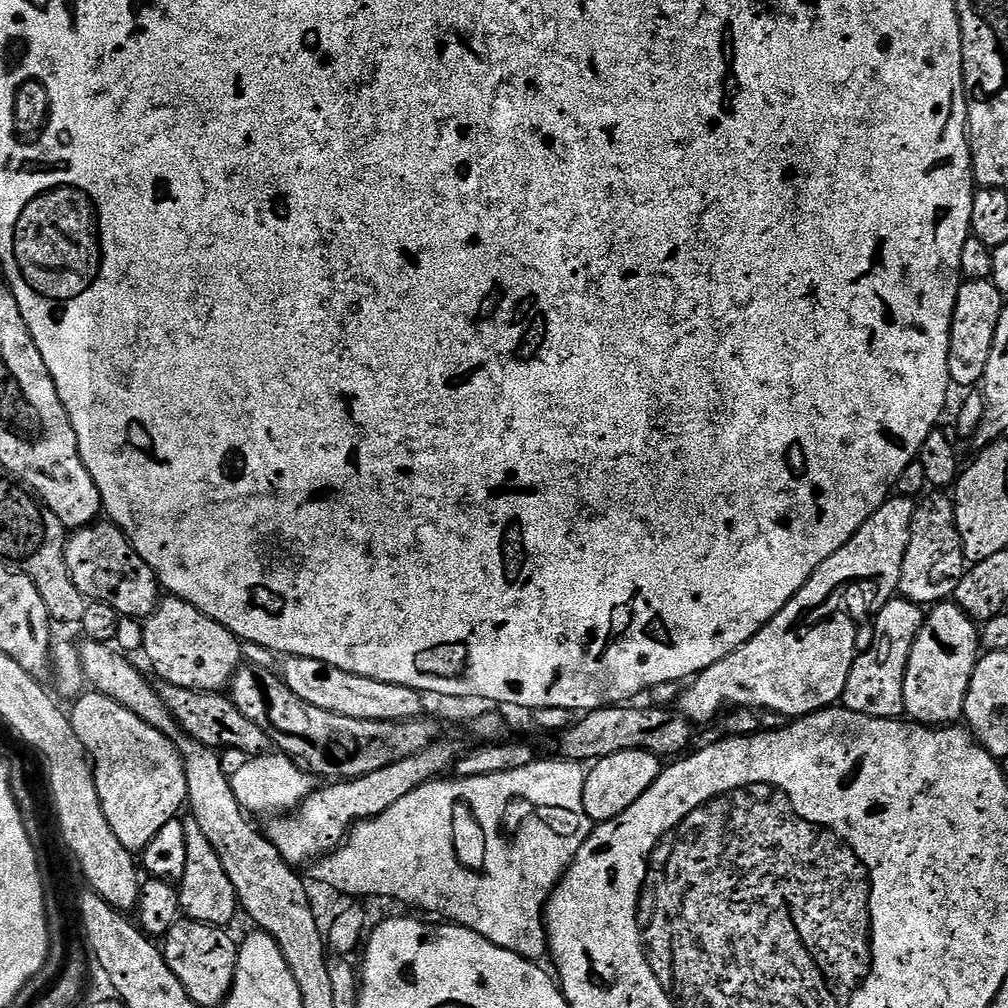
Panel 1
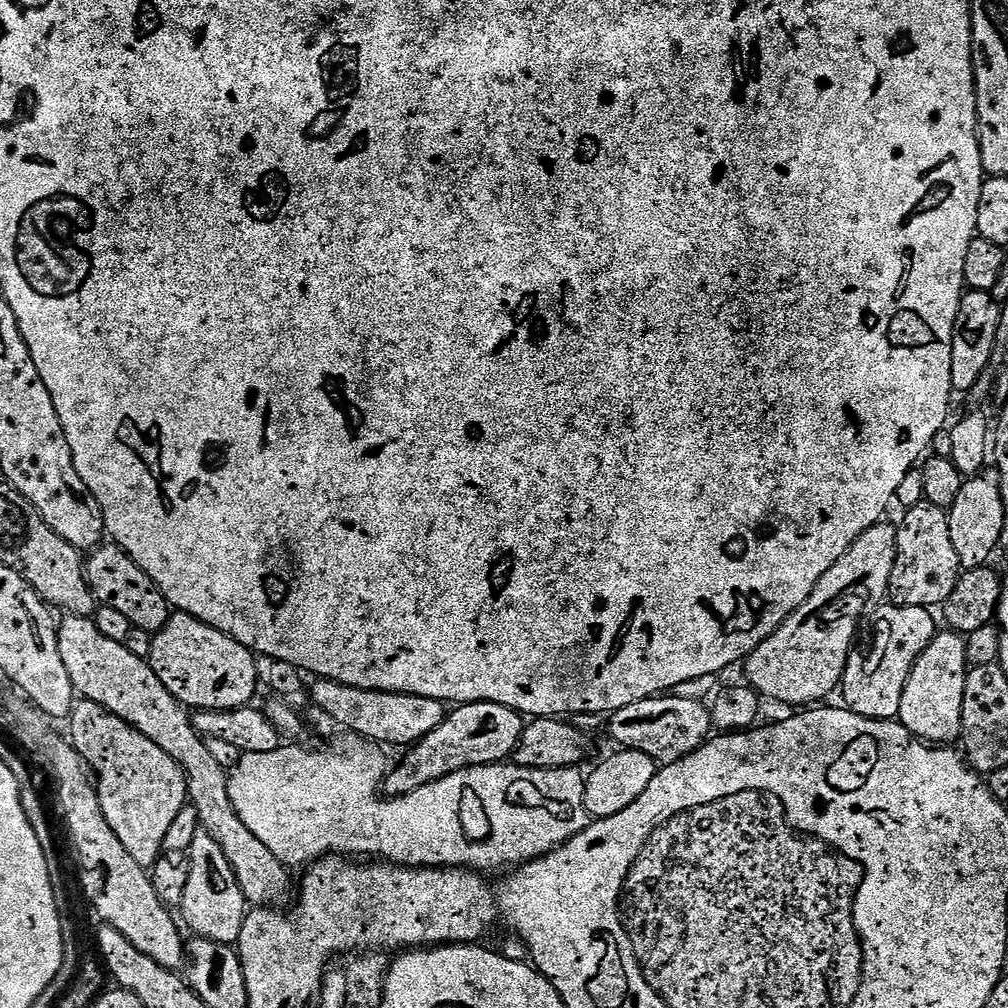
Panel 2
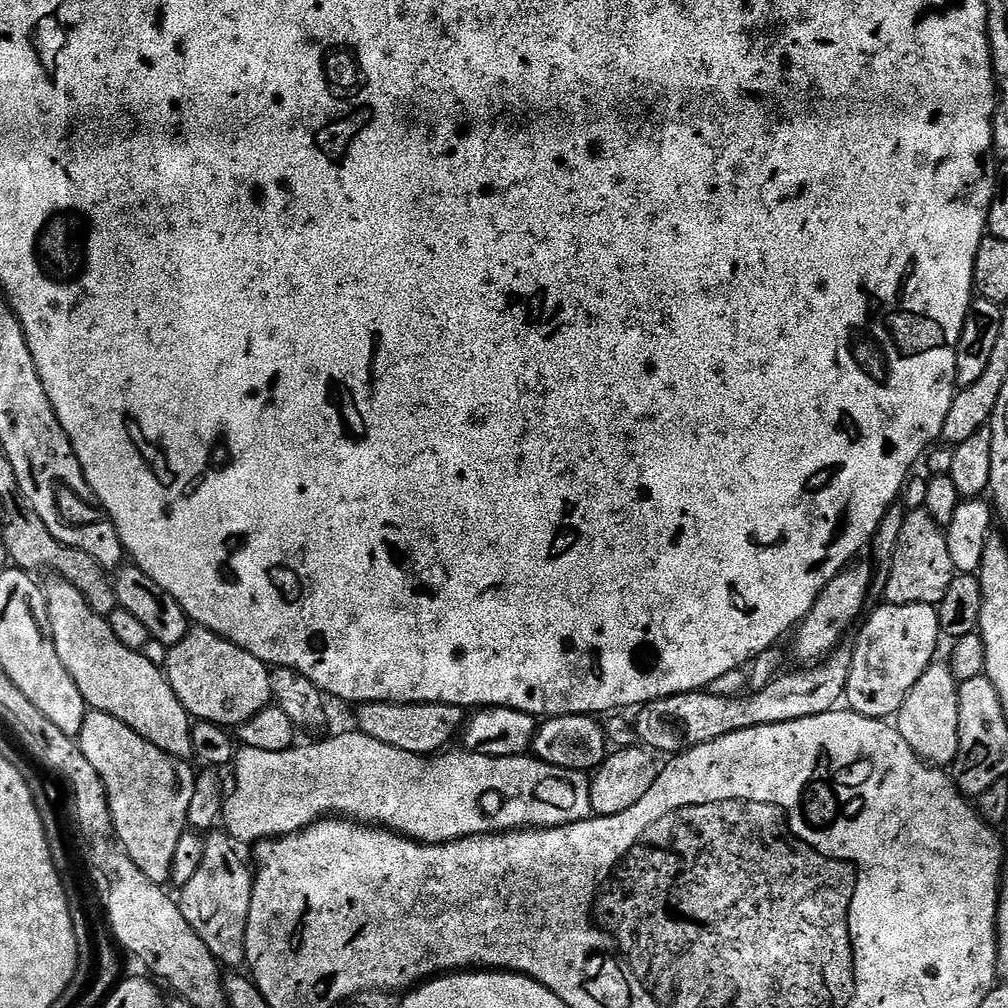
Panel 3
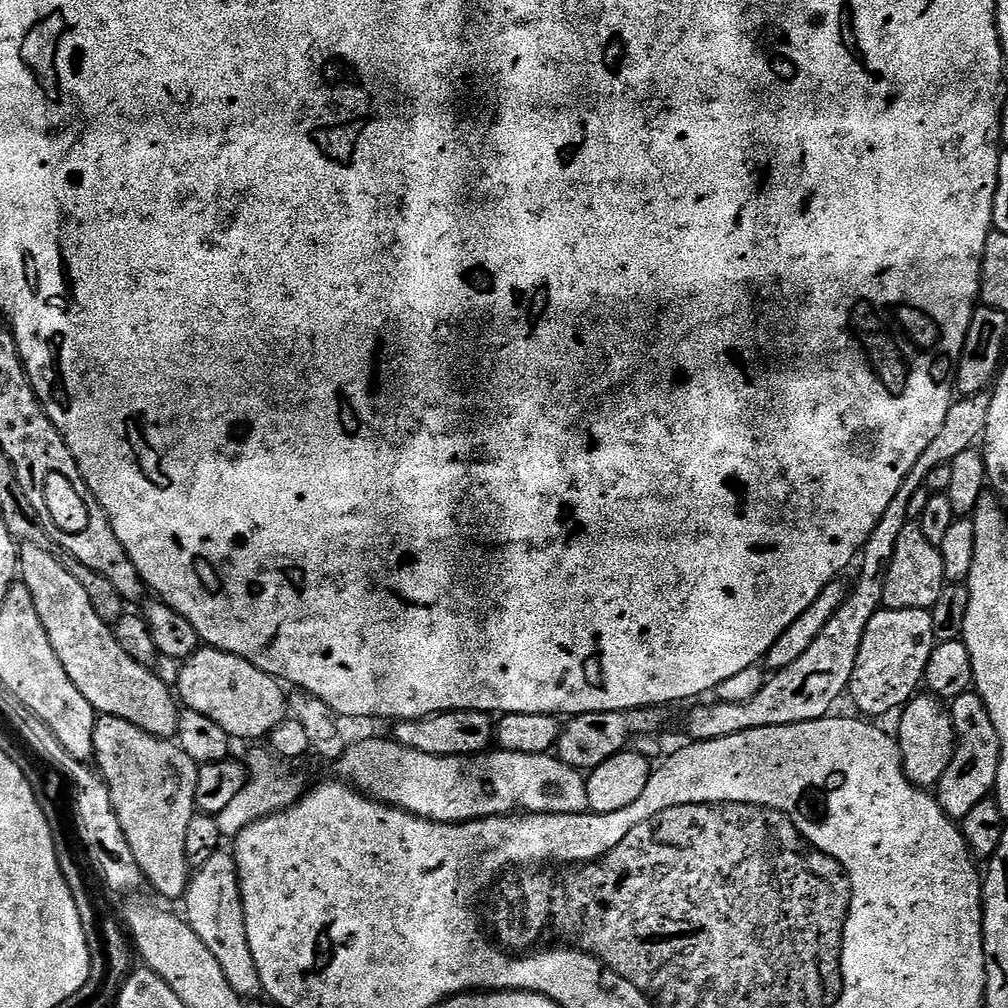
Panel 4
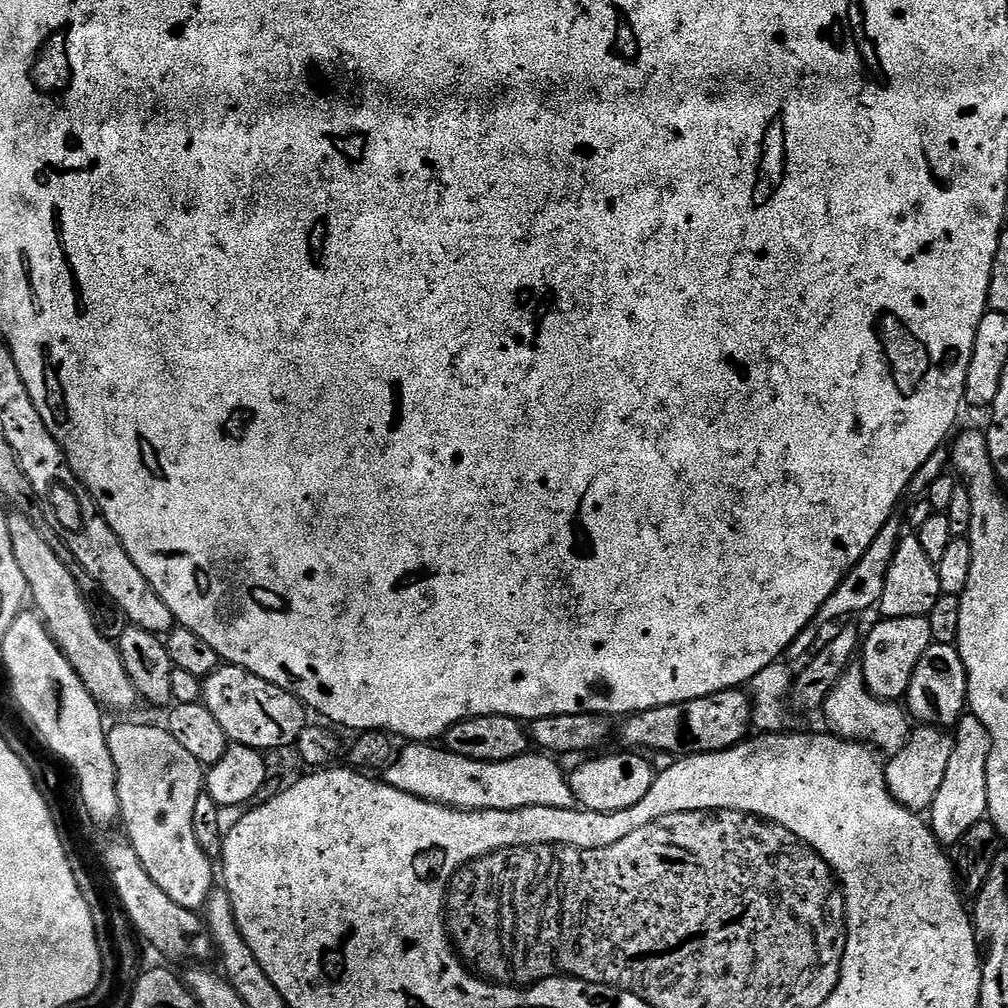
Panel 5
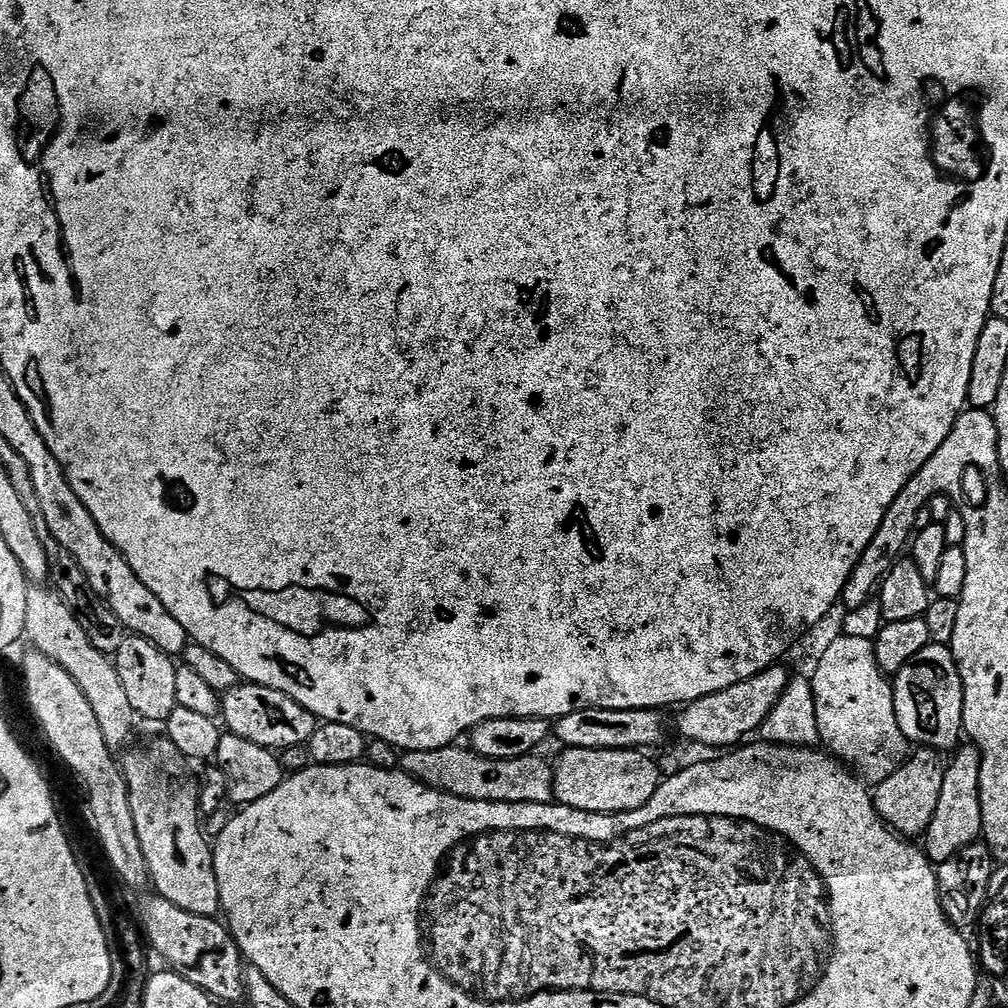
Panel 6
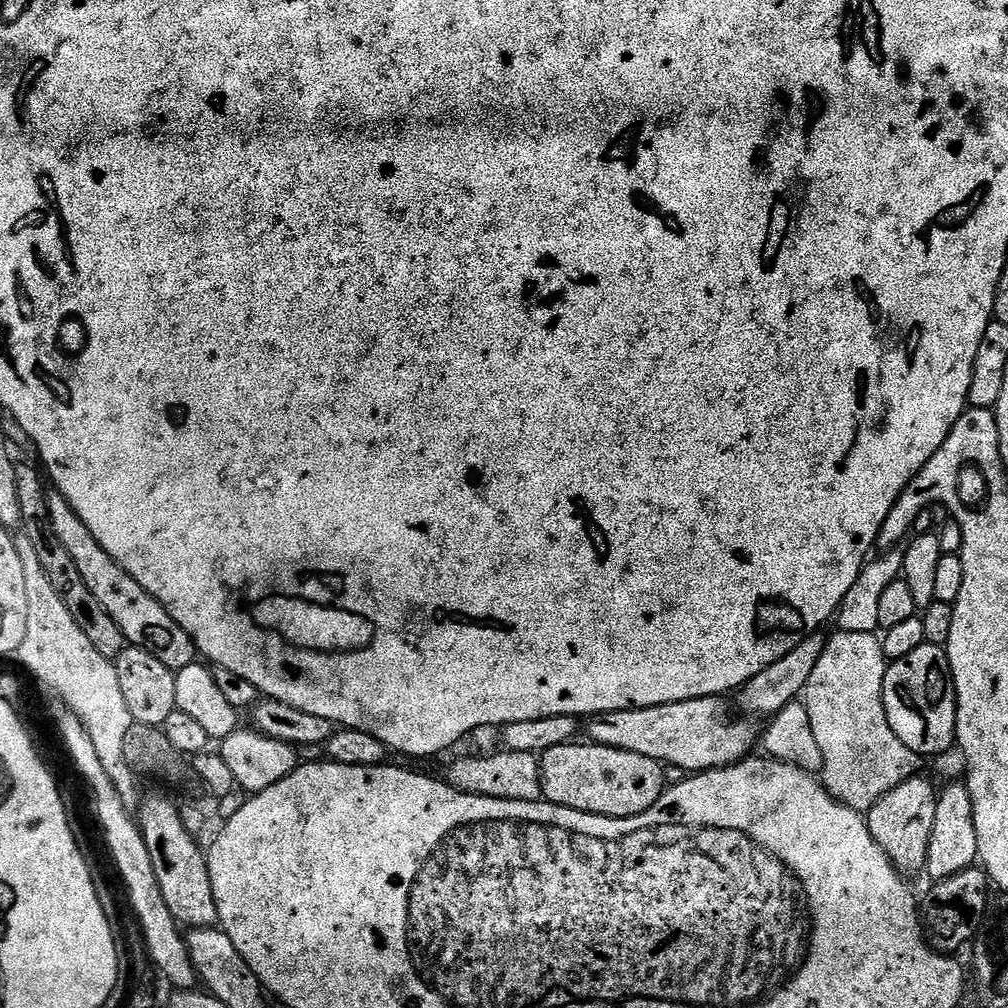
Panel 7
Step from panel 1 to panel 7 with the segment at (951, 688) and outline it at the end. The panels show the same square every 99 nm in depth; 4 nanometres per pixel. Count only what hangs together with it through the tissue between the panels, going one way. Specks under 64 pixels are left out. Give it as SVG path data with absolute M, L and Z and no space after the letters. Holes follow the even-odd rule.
M917 774L911 776L906 782L894 786L890 794L878 798L875 806L868 809L866 813L868 829L874 842L878 842L888 861L902 874L924 872L930 844L930 830L934 830L937 795L937 785L932 785L924 774Z

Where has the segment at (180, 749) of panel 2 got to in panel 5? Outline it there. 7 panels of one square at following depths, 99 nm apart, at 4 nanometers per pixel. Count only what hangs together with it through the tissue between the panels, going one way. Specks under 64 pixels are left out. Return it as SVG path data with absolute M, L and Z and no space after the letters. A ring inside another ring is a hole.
M20 512L9 515L7 519L10 546L18 561L18 570L22 570L22 578L26 580L31 603L32 600L36 603L35 611L52 635L52 641L60 647L61 654L67 658L68 664L84 683L84 689L105 709L134 707L138 703L138 695L134 682L130 680L126 666L123 665L120 649L96 627L92 608L84 601L84 596L72 577L73 569L68 569L60 561L59 554L52 549L53 541L41 531L35 519L32 521Z

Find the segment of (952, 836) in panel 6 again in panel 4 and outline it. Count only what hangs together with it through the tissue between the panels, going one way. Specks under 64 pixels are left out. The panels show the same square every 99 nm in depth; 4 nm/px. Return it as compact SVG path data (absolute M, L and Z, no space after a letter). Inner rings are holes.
M969 690L957 696L951 701L950 711L952 725L956 728L956 753L940 779L938 799L944 813L960 822L974 806L993 795L1000 765L1000 739L982 698L975 691Z

